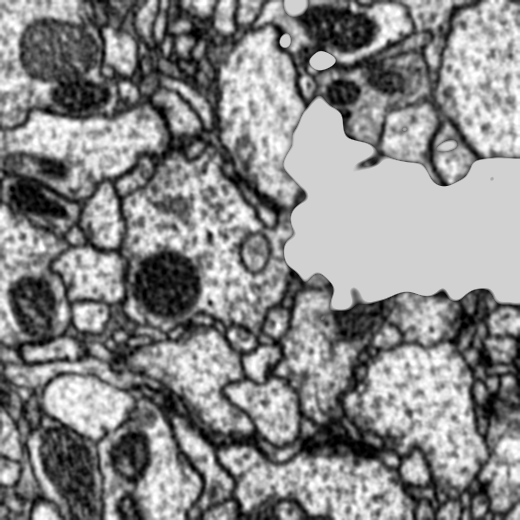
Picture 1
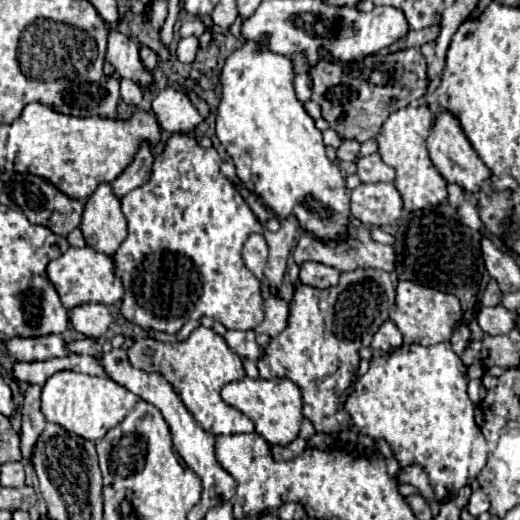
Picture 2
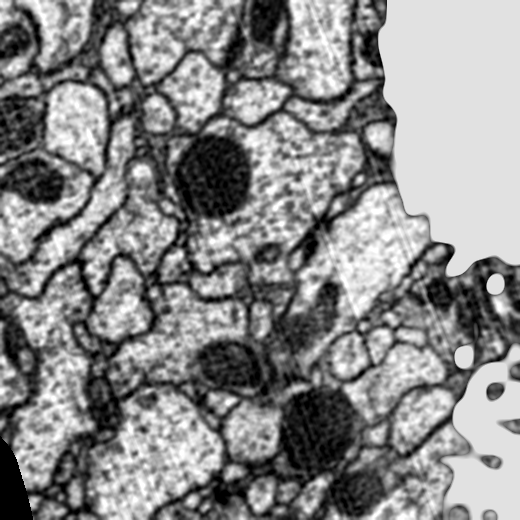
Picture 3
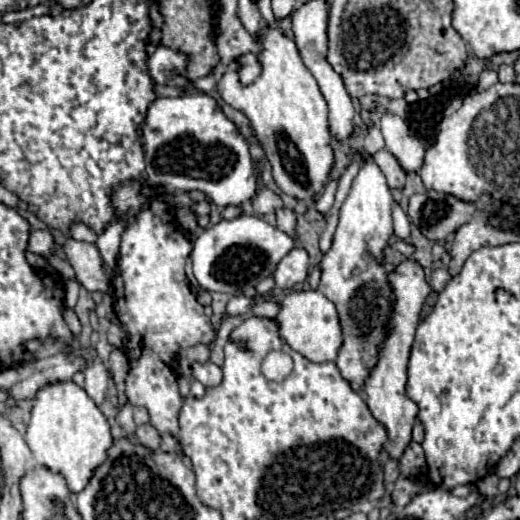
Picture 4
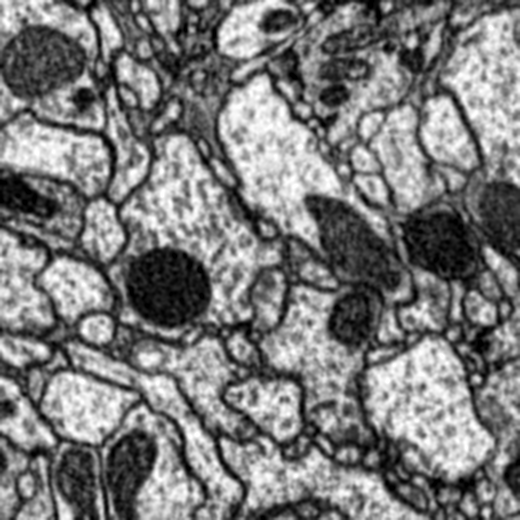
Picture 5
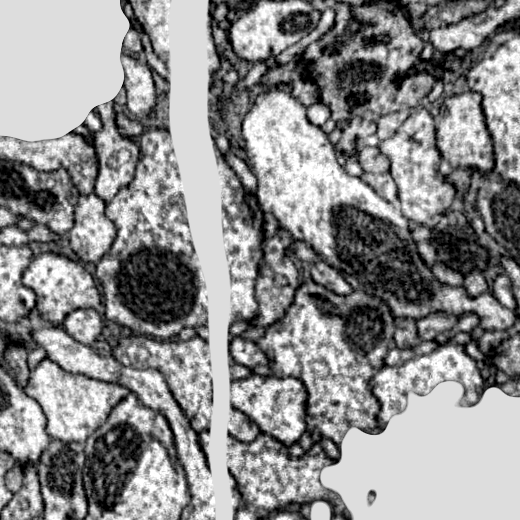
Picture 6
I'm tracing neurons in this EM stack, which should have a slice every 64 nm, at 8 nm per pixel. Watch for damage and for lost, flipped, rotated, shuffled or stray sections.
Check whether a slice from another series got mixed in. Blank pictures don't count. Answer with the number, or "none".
4

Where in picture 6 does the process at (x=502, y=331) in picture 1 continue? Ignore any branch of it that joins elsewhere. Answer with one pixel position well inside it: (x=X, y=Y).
(x=296, y=170)

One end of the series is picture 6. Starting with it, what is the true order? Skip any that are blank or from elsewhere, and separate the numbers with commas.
6, 5, 3, 2, 1

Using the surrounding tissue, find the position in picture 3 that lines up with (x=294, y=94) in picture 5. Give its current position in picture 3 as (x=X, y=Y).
(x=430, y=256)

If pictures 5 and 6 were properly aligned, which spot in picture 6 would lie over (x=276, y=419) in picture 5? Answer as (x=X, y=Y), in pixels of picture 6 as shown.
(x=282, y=419)

